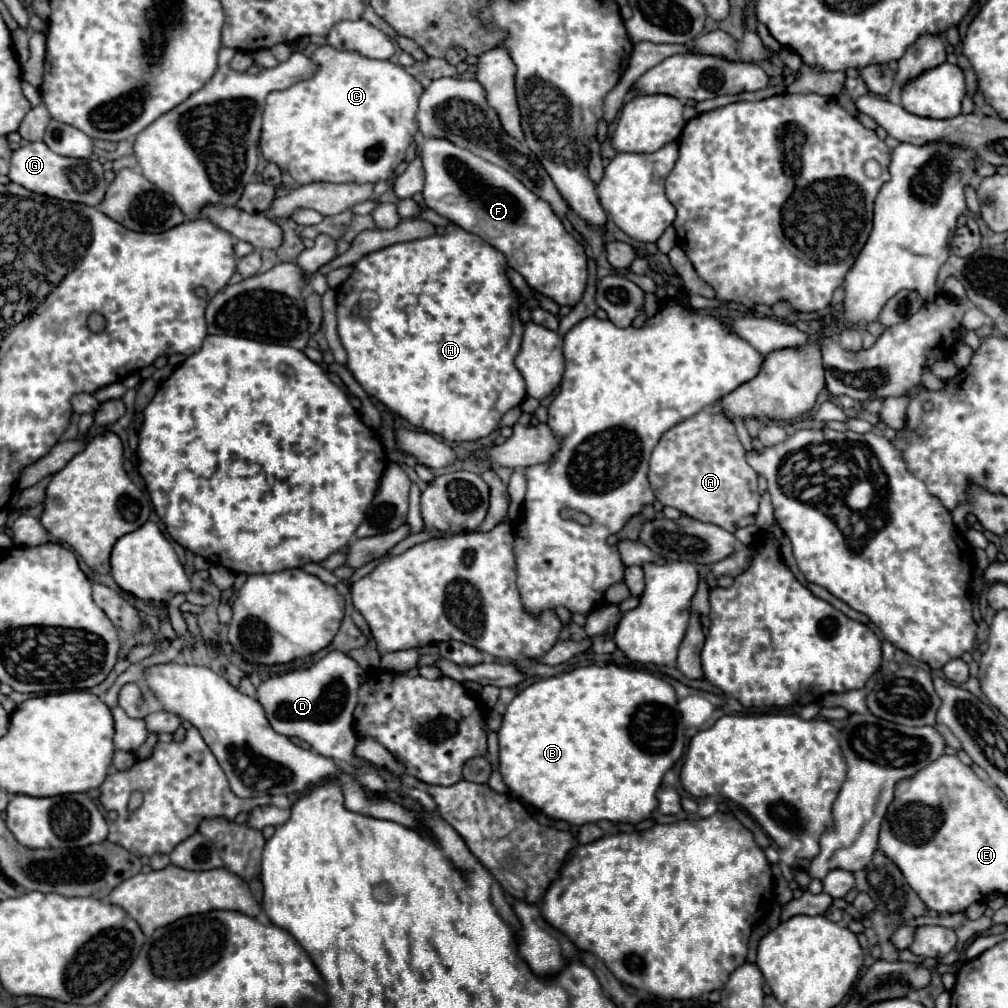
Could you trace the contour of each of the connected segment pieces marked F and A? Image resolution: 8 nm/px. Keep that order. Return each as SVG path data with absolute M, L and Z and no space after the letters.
M447 138L417 140L417 156L425 168L425 204L461 226L497 246L509 266L539 294L555 300L559 306L575 306L587 284L587 256L583 246L563 228L551 206L527 190L511 172L499 168L467 148L459 148Z
M699 412L669 428L653 448L649 482L663 506L673 506L695 520L721 526L727 532L755 522L759 506L757 472L745 460L733 422L721 414Z

